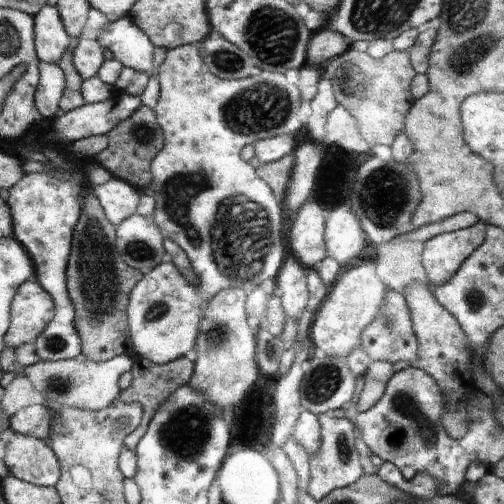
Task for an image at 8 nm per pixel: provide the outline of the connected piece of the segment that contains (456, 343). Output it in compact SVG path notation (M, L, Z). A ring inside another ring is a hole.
M412 280L403 289L404 298L410 308L413 329L417 336L417 358L409 364L410 367L424 370L436 380L438 388L442 390L446 398L444 414L440 420L448 436L454 440L460 440L468 432L470 422L472 422L470 394L481 392L474 378L480 370L485 371L483 352L478 354L472 350L463 328L460 328L456 318L446 308L438 304L429 286L427 281Z

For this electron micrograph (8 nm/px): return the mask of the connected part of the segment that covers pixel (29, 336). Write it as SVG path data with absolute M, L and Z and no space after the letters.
M37 281L21 286L12 299L11 327L8 328L4 345L18 348L33 343L55 315L55 302Z

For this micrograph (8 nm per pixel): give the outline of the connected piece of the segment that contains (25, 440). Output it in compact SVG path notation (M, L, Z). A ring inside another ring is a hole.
M12 435L6 444L4 464L12 476L43 487L54 487L61 468L54 452L45 440L34 436Z

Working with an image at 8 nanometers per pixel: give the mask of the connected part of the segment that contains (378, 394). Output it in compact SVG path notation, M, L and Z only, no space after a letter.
M373 361L370 364L370 368L364 375L364 388L362 388L358 404L356 404L358 413L368 412L382 398L388 381L395 373L392 365L392 363L384 361Z

